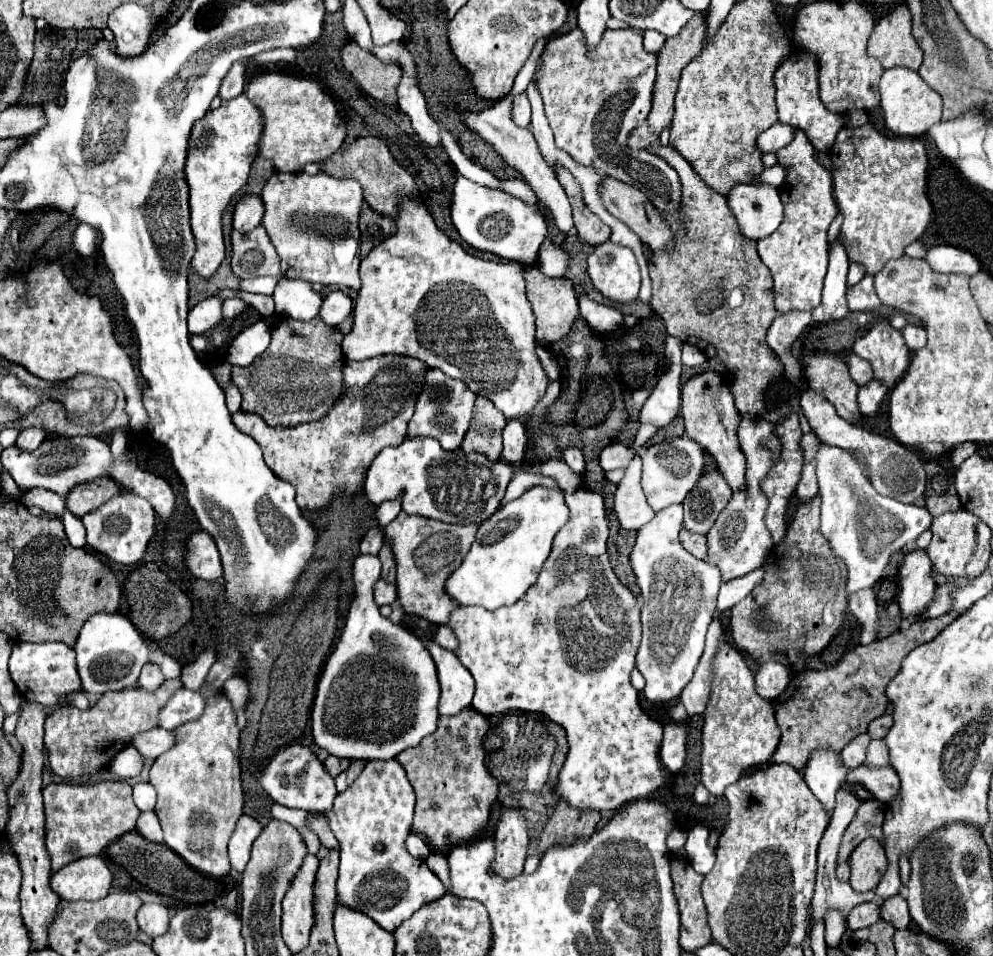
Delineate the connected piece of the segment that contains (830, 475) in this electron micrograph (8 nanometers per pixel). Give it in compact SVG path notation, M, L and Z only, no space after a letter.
M822 443L816 457L816 475L822 495L820 527L834 553L844 559L848 567L846 597L852 597L862 589L870 589L882 577L890 555L908 543L912 545L920 533L930 529L934 517L926 507L906 505L892 497L882 497L862 475L858 463L844 449L834 445Z

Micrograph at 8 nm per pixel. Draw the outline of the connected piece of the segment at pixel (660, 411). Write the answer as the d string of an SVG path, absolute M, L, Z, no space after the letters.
M672 365L656 383L650 397L640 409L640 423L652 423L664 429L680 411L680 371L682 365Z

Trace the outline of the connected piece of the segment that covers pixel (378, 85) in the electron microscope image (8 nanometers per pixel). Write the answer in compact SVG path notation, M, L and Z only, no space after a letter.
M348 41L342 49L342 61L370 97L386 105L398 103L398 85L402 79L398 65L382 63L380 59L358 47L358 43L354 41Z

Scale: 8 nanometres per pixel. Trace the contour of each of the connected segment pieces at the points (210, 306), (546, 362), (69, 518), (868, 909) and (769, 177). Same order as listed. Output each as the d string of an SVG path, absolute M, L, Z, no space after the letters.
M208 297L194 305L188 313L188 331L192 335L200 335L208 329L212 329L218 321L222 321L222 299Z
M536 347L536 353L538 353L538 359L540 359L540 363L542 363L548 379L550 379L550 381L552 381L552 379L558 379L558 377L560 377L560 371L558 371L556 359L554 359L544 347Z
M64 513L64 529L70 539L70 545L74 545L74 547L86 545L86 529L78 517L74 517L72 513Z
M866 902L857 905L849 913L847 919L848 927L855 931L858 929L864 929L878 923L882 917L880 916L880 906L875 902Z
M774 165L774 167L768 167L766 171L762 171L762 177L758 177L758 183L770 183L770 185L782 185L784 179L786 179L786 165Z

